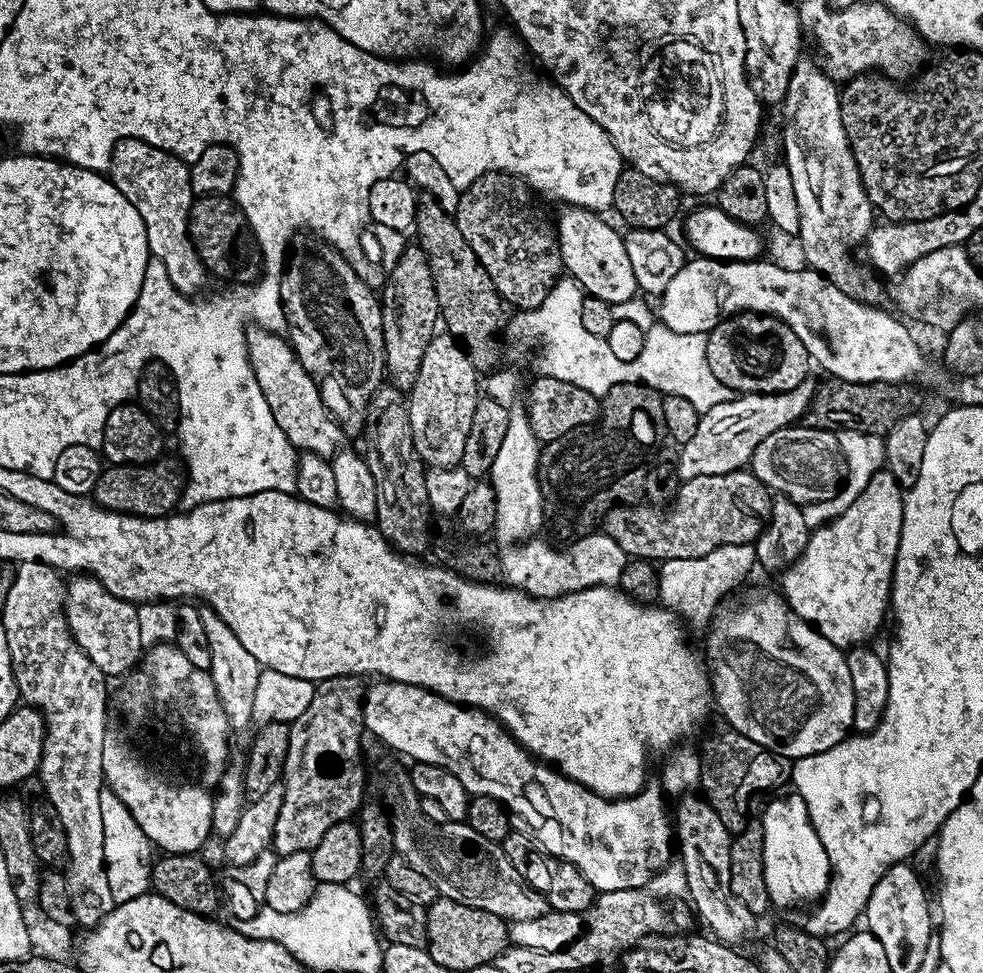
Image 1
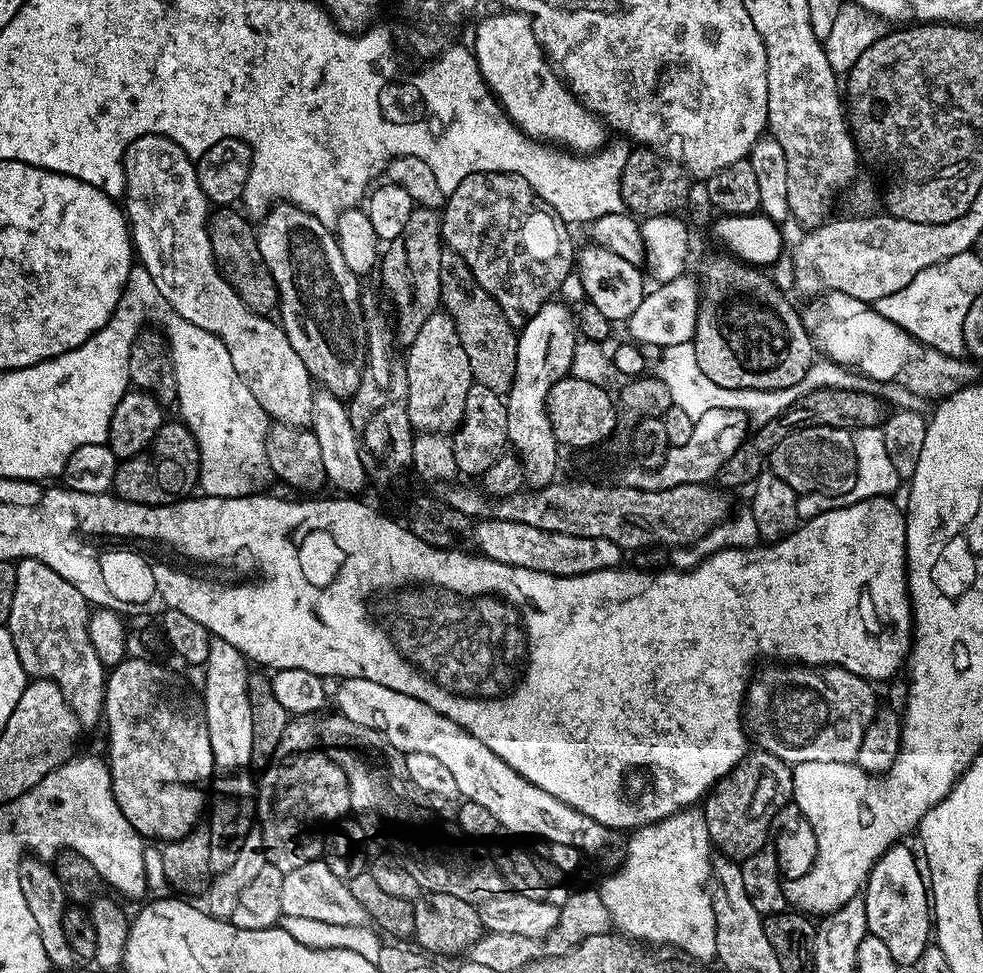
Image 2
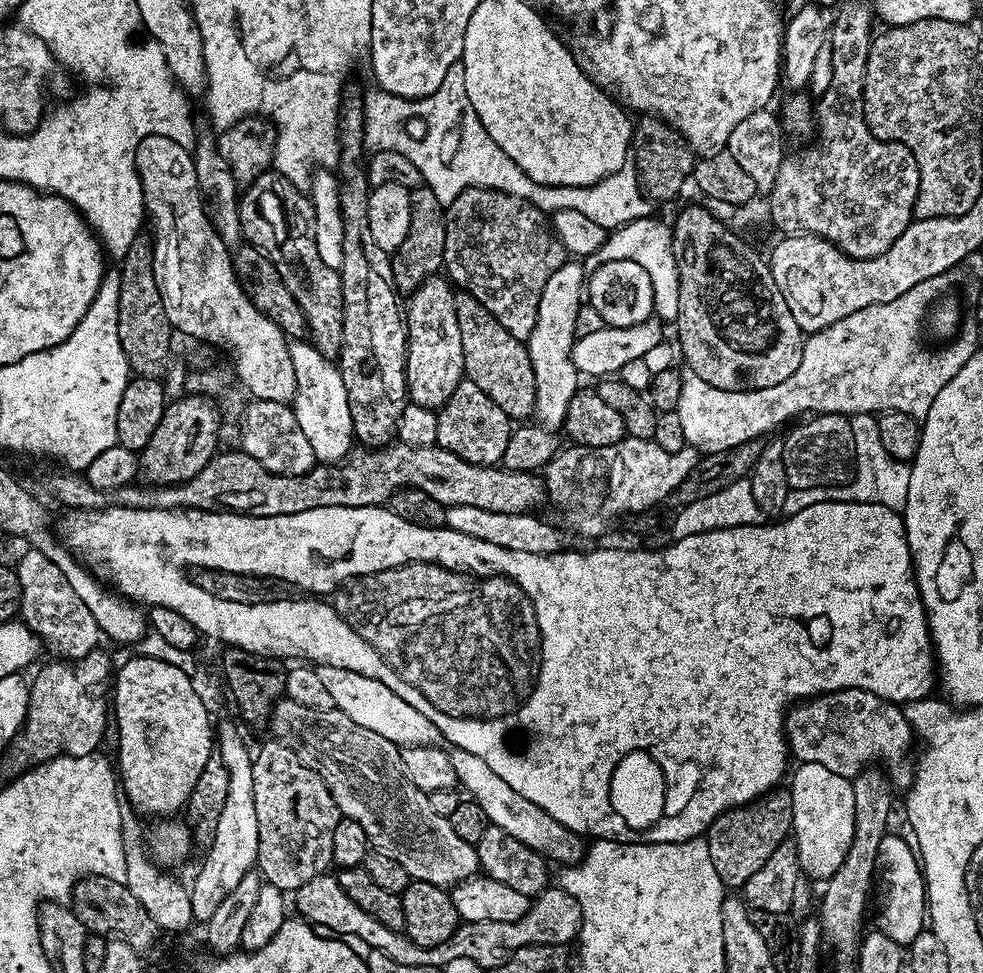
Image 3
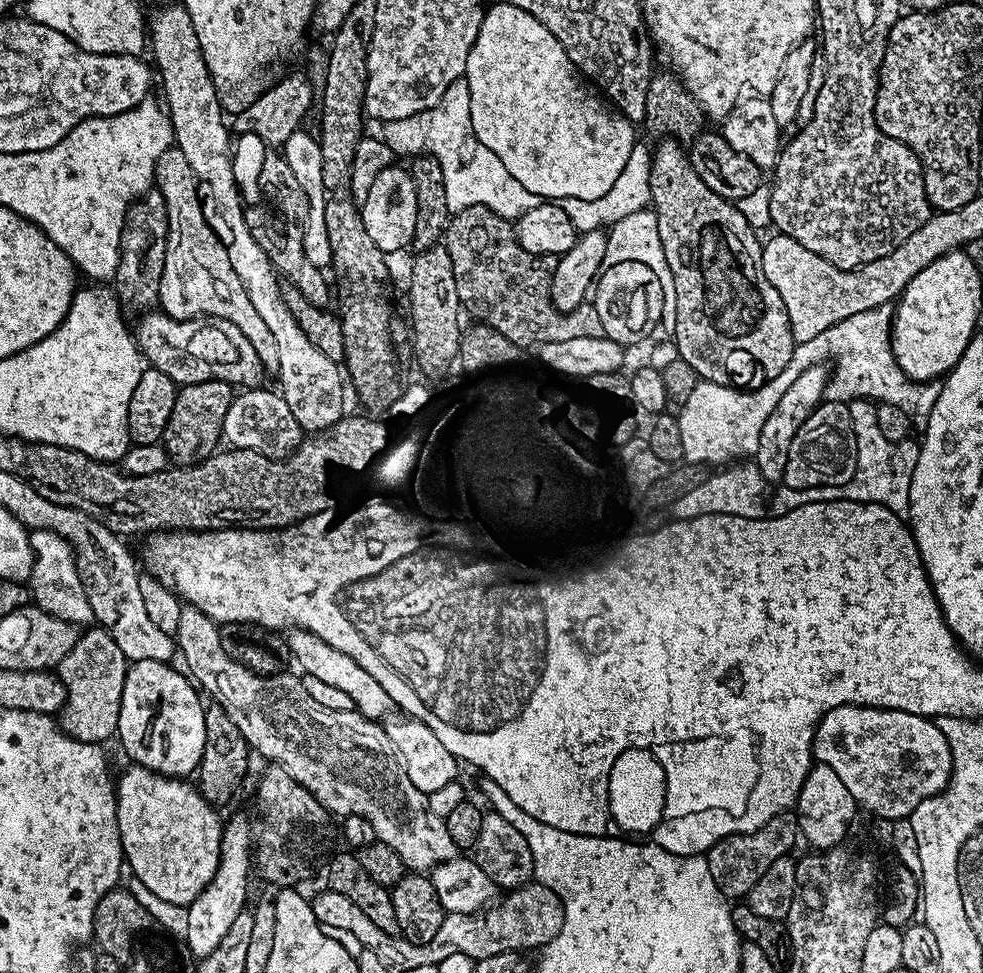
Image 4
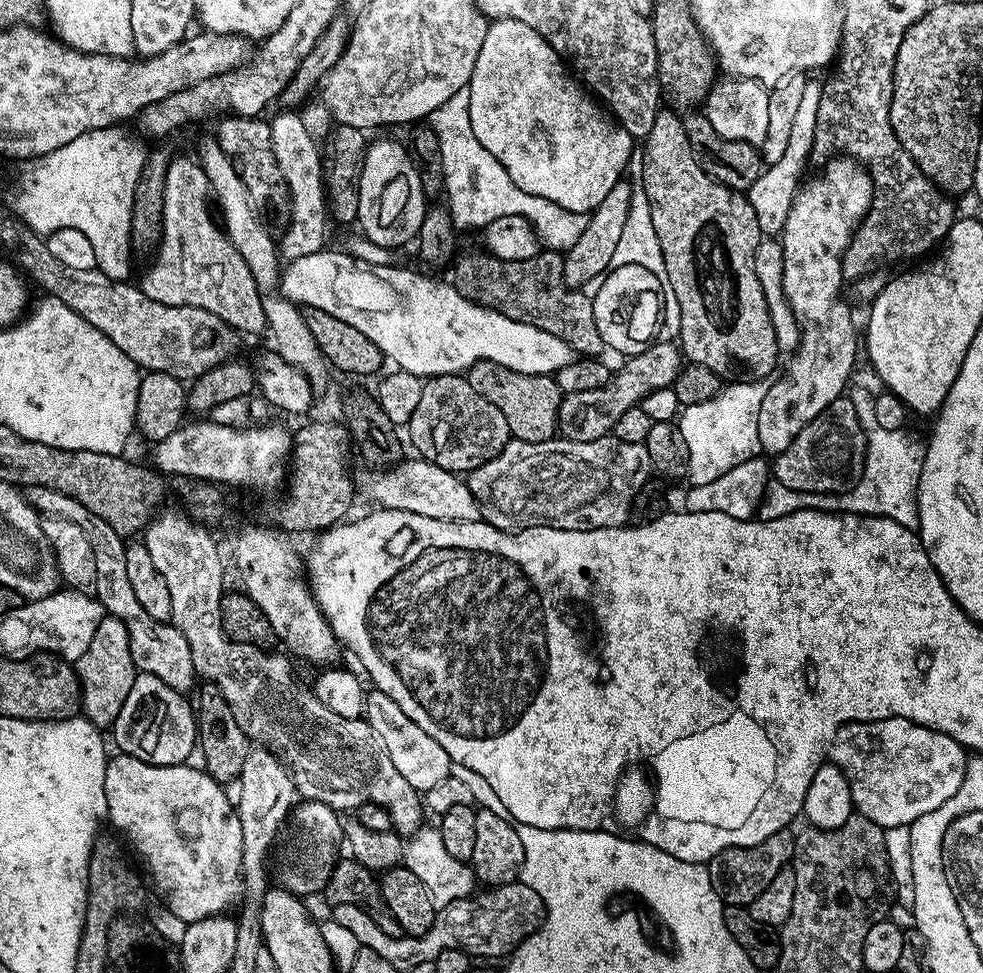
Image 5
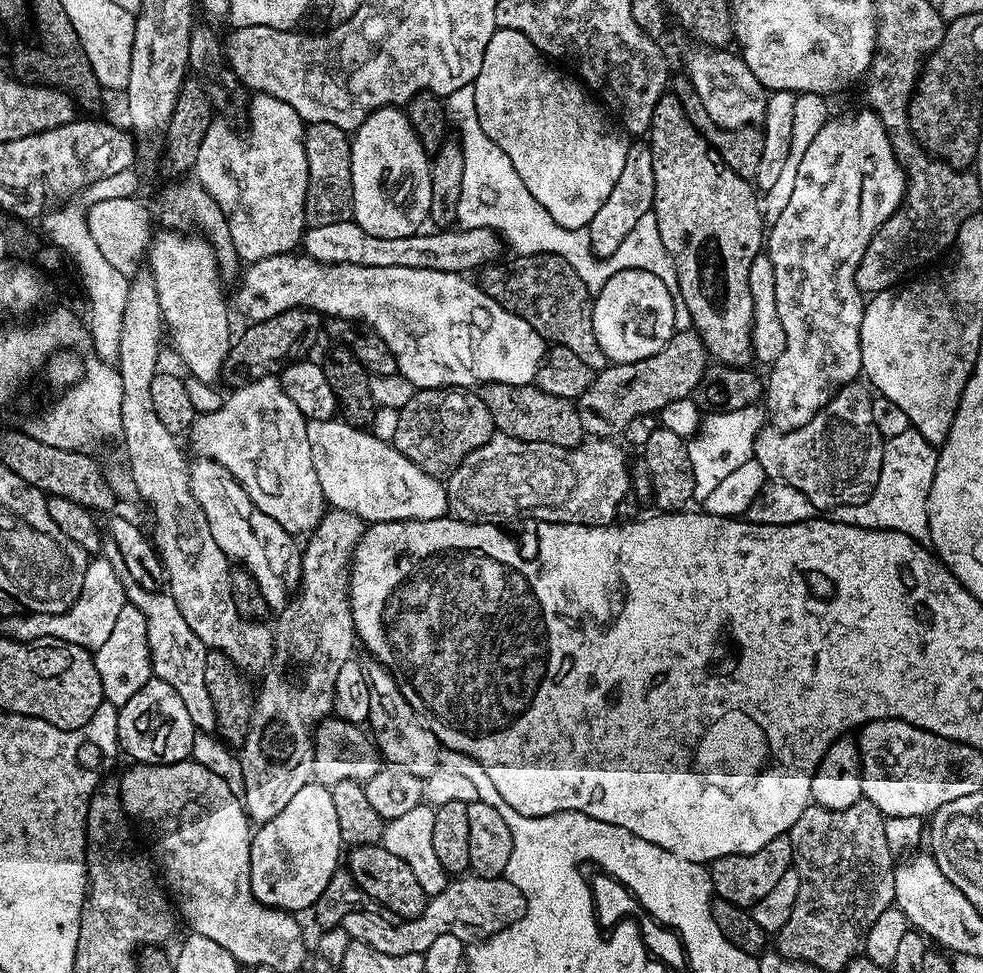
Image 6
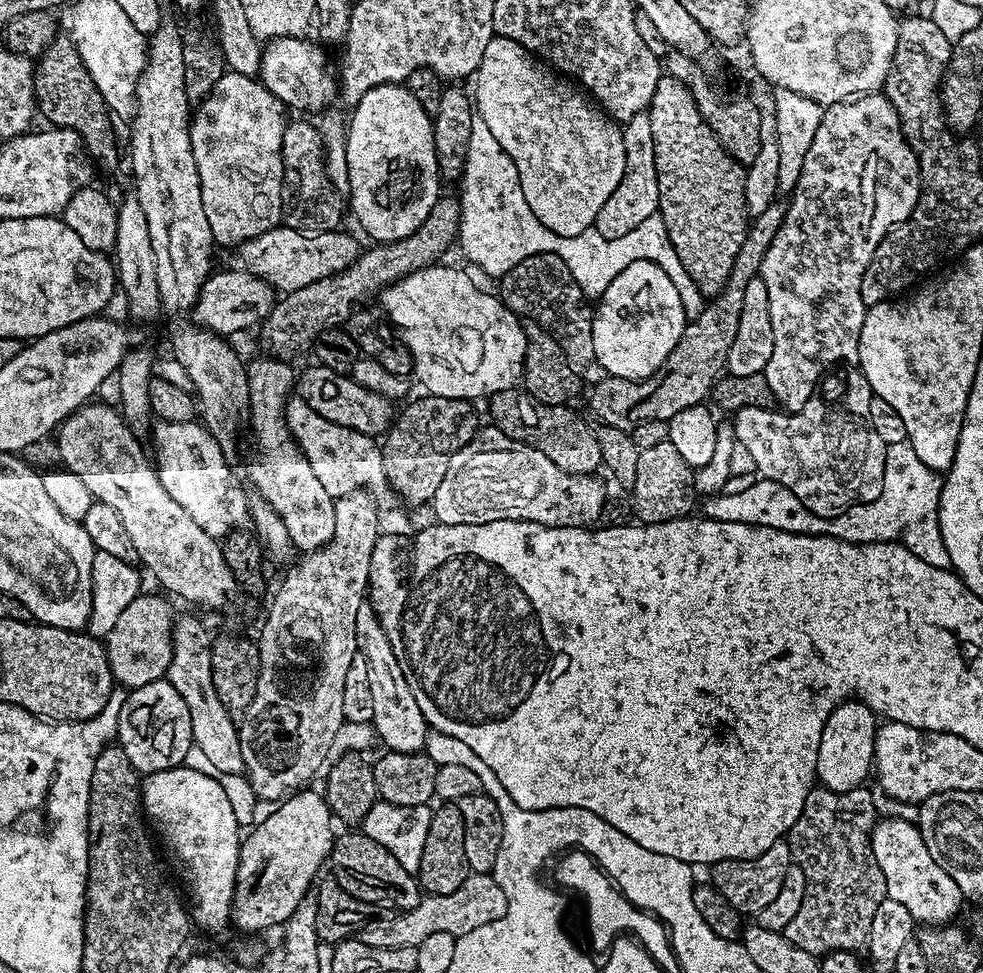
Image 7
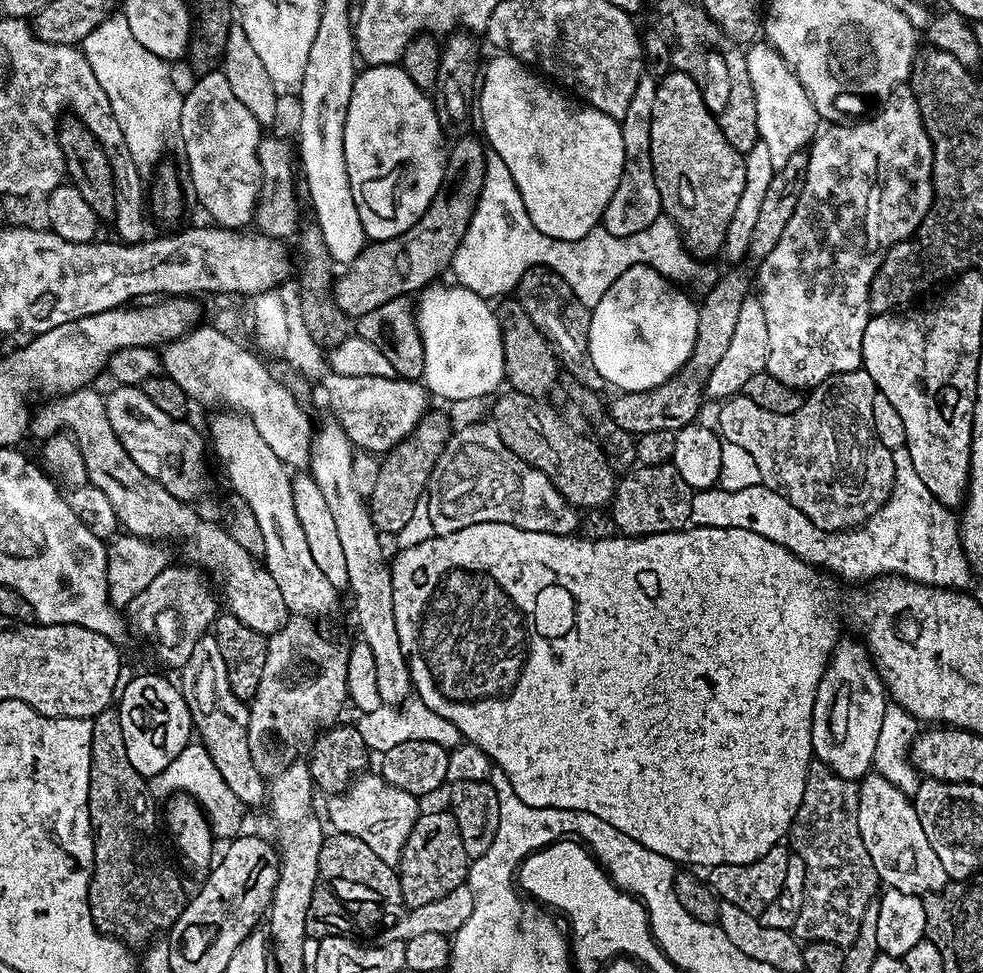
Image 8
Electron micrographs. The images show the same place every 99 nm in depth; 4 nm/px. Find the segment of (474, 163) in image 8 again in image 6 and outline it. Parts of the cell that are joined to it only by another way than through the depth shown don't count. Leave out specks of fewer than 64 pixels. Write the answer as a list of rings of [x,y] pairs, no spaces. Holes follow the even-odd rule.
[[[291,308],[269,320],[258,320],[247,325],[244,333],[237,335],[224,360],[225,369],[244,368],[247,379],[260,380],[283,372],[285,364],[307,357],[320,336],[321,313],[310,308]]]

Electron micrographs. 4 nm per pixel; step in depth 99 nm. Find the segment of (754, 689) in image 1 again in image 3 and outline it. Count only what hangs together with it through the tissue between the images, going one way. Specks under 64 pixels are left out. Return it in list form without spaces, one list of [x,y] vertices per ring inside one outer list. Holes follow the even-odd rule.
[[[844,688],[841,692],[829,692],[827,696],[815,695],[810,700],[797,703],[785,715],[784,735],[791,755],[795,759],[797,756],[800,764],[826,766],[826,770],[834,770],[834,774],[855,778],[865,768],[879,762],[897,789],[907,790],[912,787],[914,772],[910,767],[910,760],[908,764],[908,751],[912,748],[914,729],[910,722],[906,722],[901,705],[878,698],[878,694],[857,688]]]

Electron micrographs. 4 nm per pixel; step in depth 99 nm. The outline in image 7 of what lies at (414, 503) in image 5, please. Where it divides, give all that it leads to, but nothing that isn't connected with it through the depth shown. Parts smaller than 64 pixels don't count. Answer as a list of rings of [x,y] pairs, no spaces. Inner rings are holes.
[[[299,396],[291,397],[285,403],[284,420],[300,452],[310,462],[310,468],[317,475],[318,482],[333,500],[363,488],[371,494],[379,511],[386,512],[395,508],[398,494],[388,481],[383,451],[373,437],[322,418]]]

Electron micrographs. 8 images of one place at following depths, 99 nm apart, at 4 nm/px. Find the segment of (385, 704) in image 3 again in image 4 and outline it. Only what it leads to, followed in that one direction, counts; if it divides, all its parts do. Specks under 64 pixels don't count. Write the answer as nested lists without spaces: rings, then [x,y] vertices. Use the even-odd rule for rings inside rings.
[[[291,629],[287,633],[286,643],[289,655],[294,662],[296,660],[305,675],[317,678],[321,682],[343,691],[350,697],[353,709],[361,716],[380,722],[389,715],[388,711],[393,711],[394,705],[390,694],[386,694],[386,690],[382,690],[382,686],[378,686],[378,682],[374,682],[374,678],[370,678],[370,674],[366,674],[366,670],[362,666],[358,666],[354,658],[347,657],[342,651],[327,645],[317,635],[310,634],[304,629]]]

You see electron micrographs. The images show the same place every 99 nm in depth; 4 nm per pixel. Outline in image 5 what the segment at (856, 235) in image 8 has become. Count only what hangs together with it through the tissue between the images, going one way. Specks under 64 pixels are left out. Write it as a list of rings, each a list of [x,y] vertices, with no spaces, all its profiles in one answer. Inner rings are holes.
[[[852,158],[836,159],[829,159],[823,165],[824,173],[799,189],[790,206],[785,228],[778,237],[784,255],[784,297],[788,300],[796,323],[800,325],[800,344],[789,359],[793,360],[789,362],[784,377],[781,380],[773,379],[768,384],[766,398],[760,400],[758,442],[761,453],[772,458],[780,456],[782,450],[786,450],[786,446],[790,446],[790,442],[798,438],[800,431],[811,420],[818,418],[822,410],[826,410],[845,395],[844,387],[847,386],[848,379],[852,376],[852,367],[856,364],[856,324],[852,321],[852,312],[848,309],[847,302],[840,297],[840,291],[846,287],[842,257],[856,227],[863,222],[868,207],[872,205],[873,187],[872,178],[863,164]]]

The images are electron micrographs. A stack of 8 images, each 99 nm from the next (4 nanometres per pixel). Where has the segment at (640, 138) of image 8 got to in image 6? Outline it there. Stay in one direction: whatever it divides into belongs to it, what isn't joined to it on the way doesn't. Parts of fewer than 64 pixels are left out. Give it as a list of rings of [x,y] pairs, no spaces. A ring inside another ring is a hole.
[[[642,140],[629,143],[626,163],[622,166],[622,174],[618,182],[614,182],[614,190],[610,190],[610,198],[602,202],[598,214],[589,222],[590,246],[592,253],[597,257],[612,257],[626,234],[634,229],[641,218],[647,212],[652,211],[652,199],[654,198],[654,168],[652,150]]]

